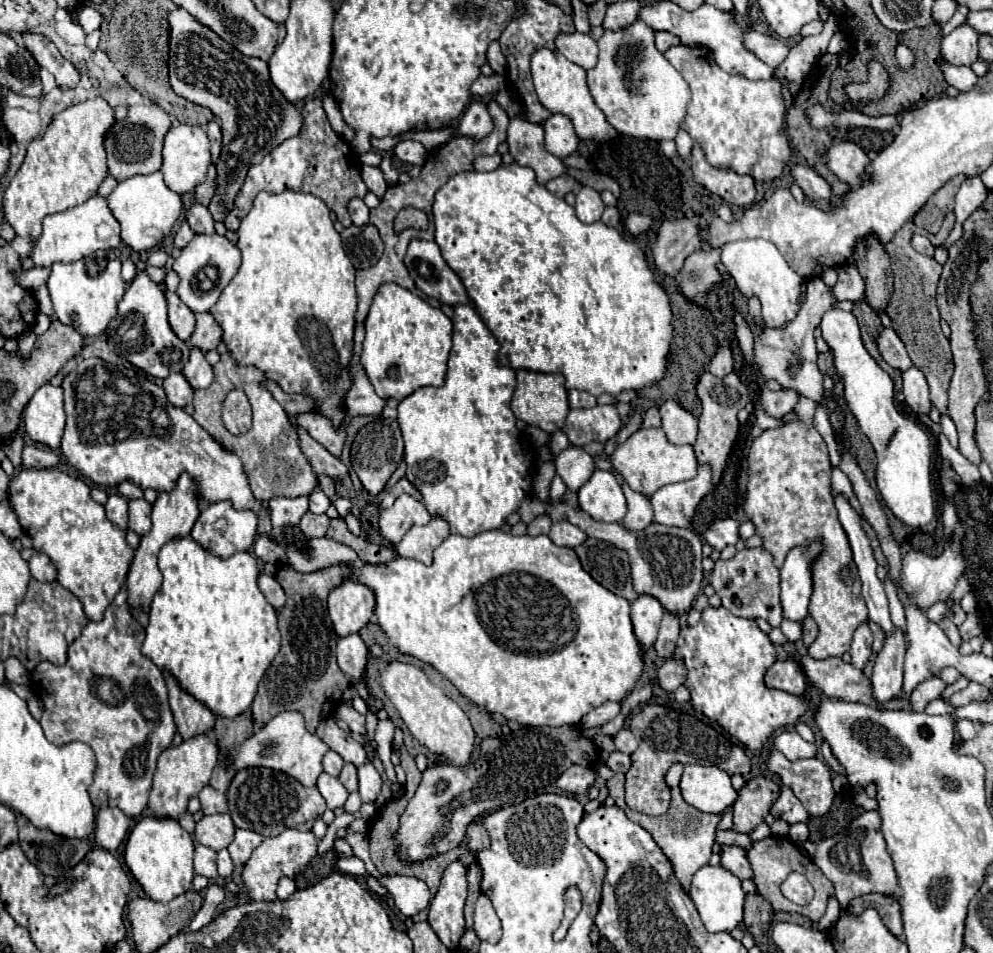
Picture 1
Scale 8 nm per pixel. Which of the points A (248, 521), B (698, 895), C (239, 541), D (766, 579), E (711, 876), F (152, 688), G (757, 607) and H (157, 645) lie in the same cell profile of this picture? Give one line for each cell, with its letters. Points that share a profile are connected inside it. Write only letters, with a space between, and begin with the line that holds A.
A C
B E
D G
F
H

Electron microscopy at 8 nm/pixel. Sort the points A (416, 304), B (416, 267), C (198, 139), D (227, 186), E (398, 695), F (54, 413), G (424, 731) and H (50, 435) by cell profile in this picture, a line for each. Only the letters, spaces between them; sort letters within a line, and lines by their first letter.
A
B
C
D
E G
F H

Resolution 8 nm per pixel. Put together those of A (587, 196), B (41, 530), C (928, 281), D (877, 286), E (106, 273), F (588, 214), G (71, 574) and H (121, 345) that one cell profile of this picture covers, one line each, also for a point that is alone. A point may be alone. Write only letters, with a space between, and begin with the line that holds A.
A F
B G
C
D
E
H

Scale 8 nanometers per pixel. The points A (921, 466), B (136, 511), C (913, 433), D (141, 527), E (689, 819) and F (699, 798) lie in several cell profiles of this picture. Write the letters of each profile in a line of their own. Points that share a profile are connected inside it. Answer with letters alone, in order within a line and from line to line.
A C
B D
E
F

